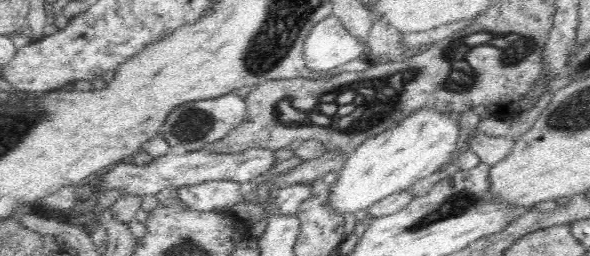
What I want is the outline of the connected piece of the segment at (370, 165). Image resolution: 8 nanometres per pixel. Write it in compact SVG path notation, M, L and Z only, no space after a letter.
M421 108L421 110L413 112L411 116L405 117L397 126L379 133L370 140L365 140L345 159L345 164L340 168L335 182L328 188L330 193L326 203L334 212L340 212L340 214L344 212L355 213L358 210L368 210L371 204L379 202L386 196L407 190L417 180L427 178L448 162L451 153L457 148L459 130L459 119L451 117L450 113L439 112L432 108Z

